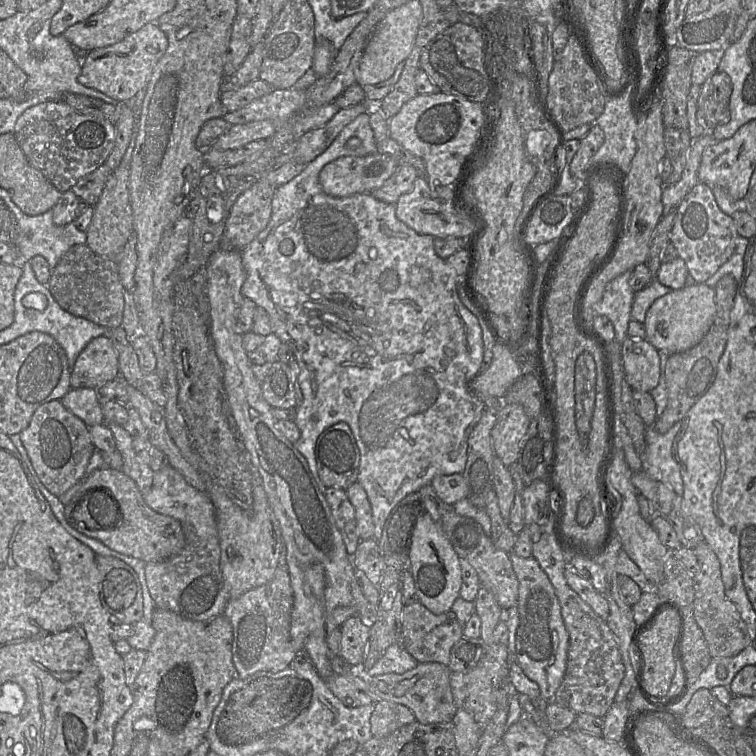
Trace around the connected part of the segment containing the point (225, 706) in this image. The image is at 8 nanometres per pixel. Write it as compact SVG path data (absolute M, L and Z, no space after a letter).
M299 653L290 666L282 671L259 671L246 678L233 678L224 688L213 712L206 739L214 740L214 732L217 731L224 744L241 745L292 722L309 706L313 694L312 684L296 676L302 655Z

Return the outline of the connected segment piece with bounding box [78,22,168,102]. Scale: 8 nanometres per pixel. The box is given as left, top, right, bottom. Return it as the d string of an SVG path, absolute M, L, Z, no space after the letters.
M156 22L147 23L115 44L86 53L81 59L82 68L78 82L119 102L129 101L139 90L146 87L155 65L165 53L167 46L167 36Z

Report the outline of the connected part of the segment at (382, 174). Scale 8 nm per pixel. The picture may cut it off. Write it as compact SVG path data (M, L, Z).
M380 152L367 156L343 156L327 163L319 173L323 191L334 197L371 193L397 169L396 158Z

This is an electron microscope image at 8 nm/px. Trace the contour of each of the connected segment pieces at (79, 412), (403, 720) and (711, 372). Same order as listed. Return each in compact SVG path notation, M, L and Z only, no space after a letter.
M71 388L60 400L64 407L80 418L88 428L105 423L102 400L95 388Z
M390 701L374 703L370 723L374 737L386 738L400 727L414 722L415 715L408 707Z
M732 275L723 276L715 287L716 315L707 334L691 349L670 354L665 368L668 403L662 415L657 417L654 423L658 433L666 433L674 424L680 422L690 408L712 386L717 374L719 360L727 344L730 314L734 306L737 288L738 282Z

